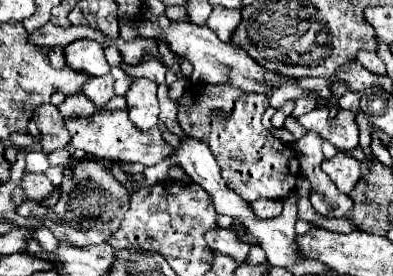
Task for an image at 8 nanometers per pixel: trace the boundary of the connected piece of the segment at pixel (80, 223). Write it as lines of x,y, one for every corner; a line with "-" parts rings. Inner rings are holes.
83,160
75,166
75,180
63,180
61,198
55,206
45,208
35,204
35,200
23,200
17,208
19,216
39,216
43,224
55,234
57,240
67,244
91,246
105,242
111,234
117,232
121,224
121,208
129,206
129,196
123,184
119,184
111,174
109,166
97,160
-
73,192
73,194
71,194

